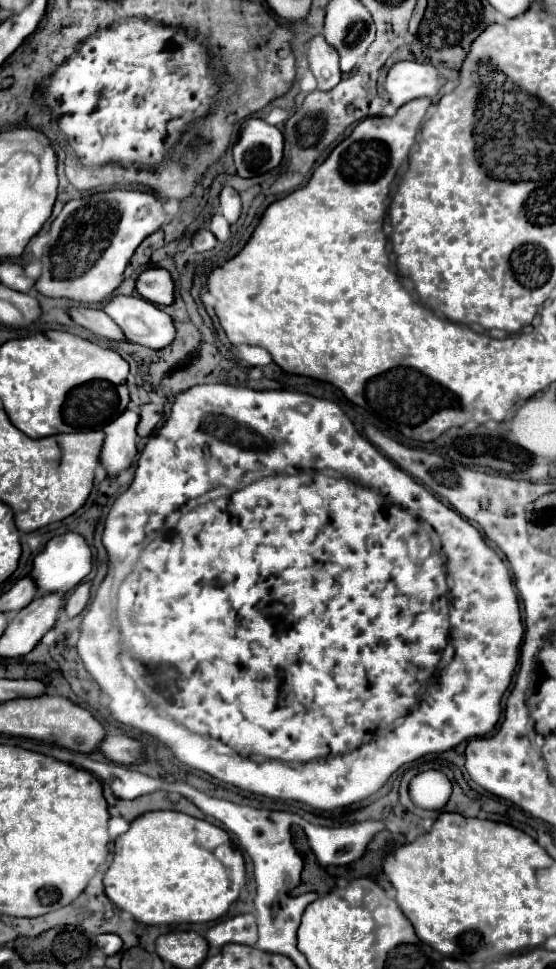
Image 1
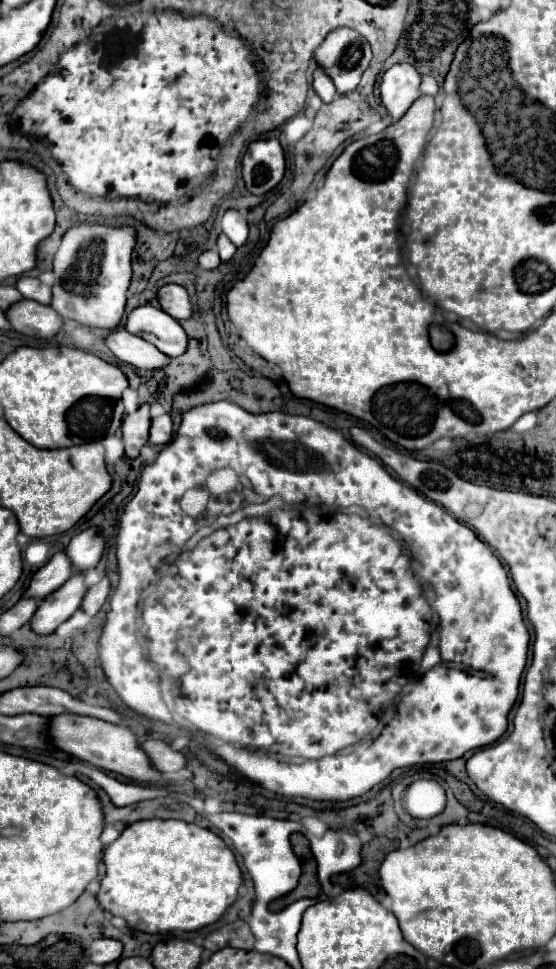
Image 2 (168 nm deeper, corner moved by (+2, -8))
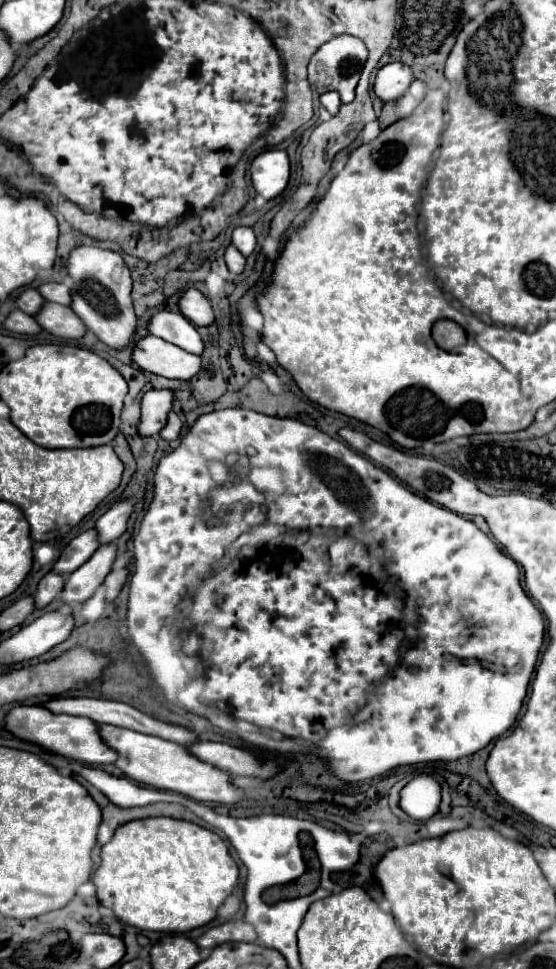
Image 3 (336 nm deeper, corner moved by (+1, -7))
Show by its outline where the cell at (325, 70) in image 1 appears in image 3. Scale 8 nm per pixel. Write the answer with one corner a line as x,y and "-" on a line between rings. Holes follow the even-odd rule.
325,92
321,96
321,104
329,110
329,114
337,114
339,106
341,106
341,100
339,100
339,94
337,92

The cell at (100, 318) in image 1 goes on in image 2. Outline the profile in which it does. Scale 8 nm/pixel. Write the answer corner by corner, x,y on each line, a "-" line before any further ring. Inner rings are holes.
114,329
104,337
106,347
124,363
136,369
162,369
170,357
160,353
152,343
130,335
126,329

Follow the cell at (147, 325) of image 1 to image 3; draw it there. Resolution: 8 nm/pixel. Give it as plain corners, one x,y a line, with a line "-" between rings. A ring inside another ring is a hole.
169,310
159,312
151,318
147,328
153,336
159,336
159,338
163,338
163,340
167,340
167,342
191,352
191,354
201,354
205,348
193,322
189,322
179,312
169,312

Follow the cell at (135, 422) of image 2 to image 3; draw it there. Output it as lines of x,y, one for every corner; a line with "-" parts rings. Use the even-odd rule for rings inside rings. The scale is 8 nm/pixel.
149,390
141,402
141,422
139,434
141,436
155,436
165,426
167,416
173,408
175,392
173,390

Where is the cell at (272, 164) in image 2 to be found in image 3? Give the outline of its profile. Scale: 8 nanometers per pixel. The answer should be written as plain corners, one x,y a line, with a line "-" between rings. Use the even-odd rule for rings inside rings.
265,150
251,164
251,180
265,200
279,196
289,182
289,158
285,150

